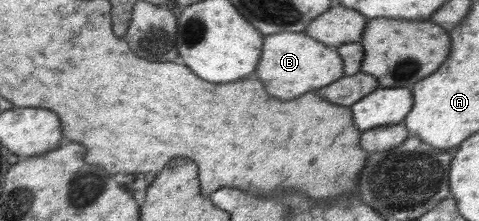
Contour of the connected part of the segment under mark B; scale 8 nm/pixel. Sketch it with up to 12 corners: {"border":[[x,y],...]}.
{"border":[[304,32],[266,36],[256,74],[292,100],[344,76],[336,50]]}

